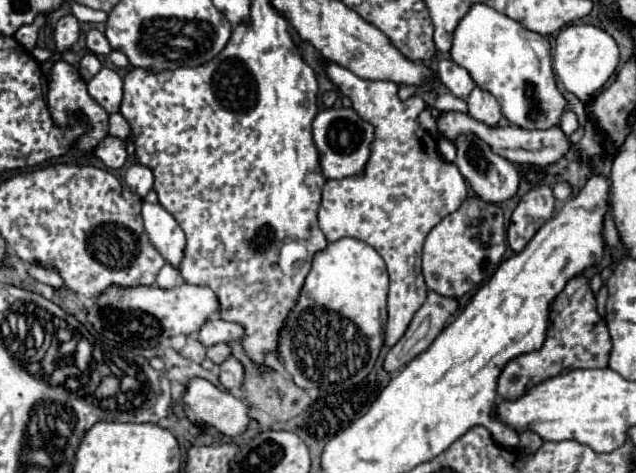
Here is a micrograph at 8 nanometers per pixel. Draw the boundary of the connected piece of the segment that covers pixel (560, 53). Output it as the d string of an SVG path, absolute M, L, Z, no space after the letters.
M572 24L558 34L554 48L554 72L558 74L564 88L574 96L578 96L582 102L588 102L588 98L592 98L596 90L600 90L608 82L616 66L618 66L618 46L608 32L596 26Z

